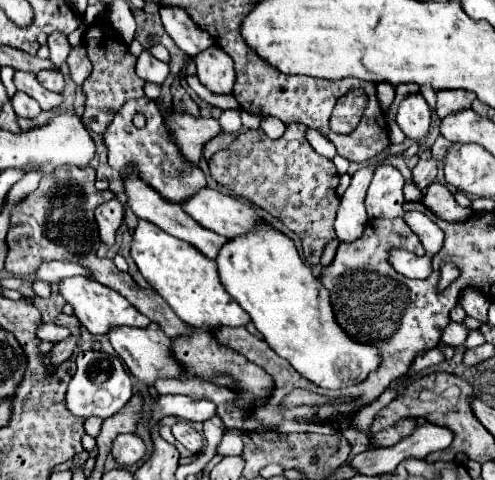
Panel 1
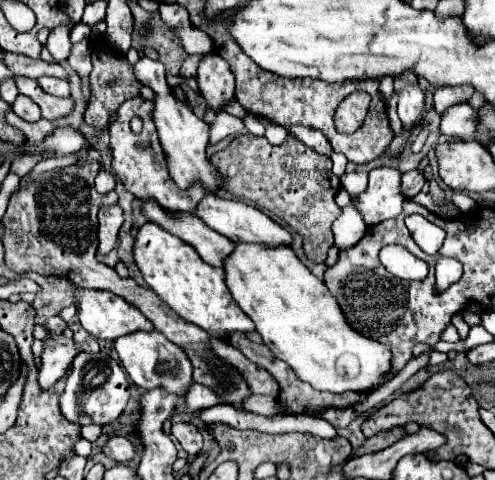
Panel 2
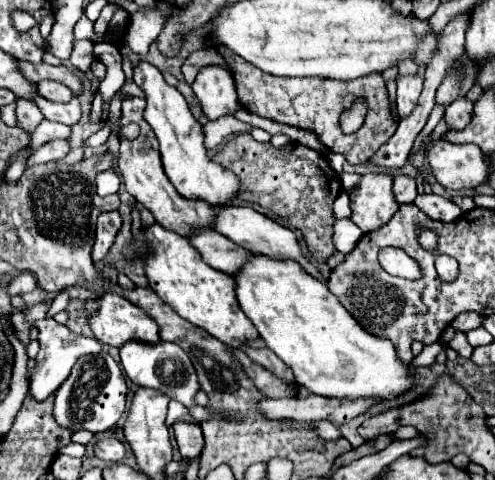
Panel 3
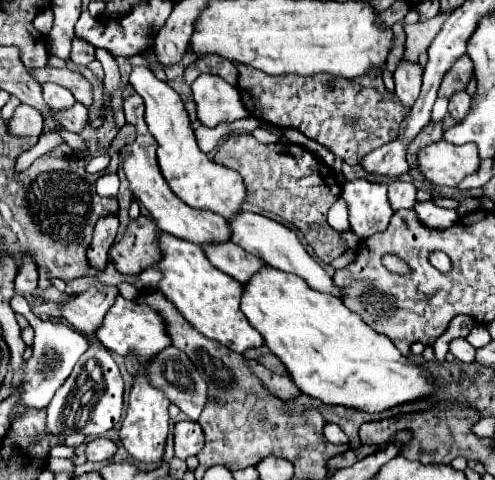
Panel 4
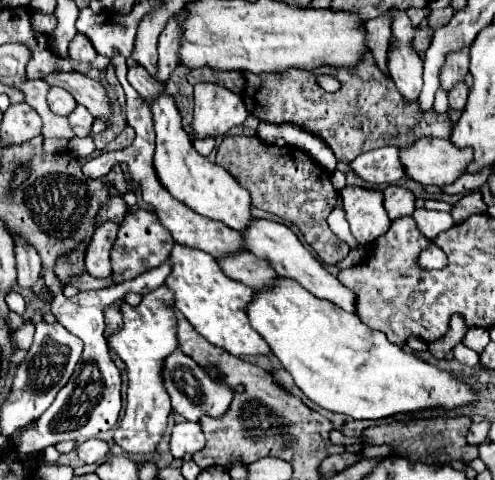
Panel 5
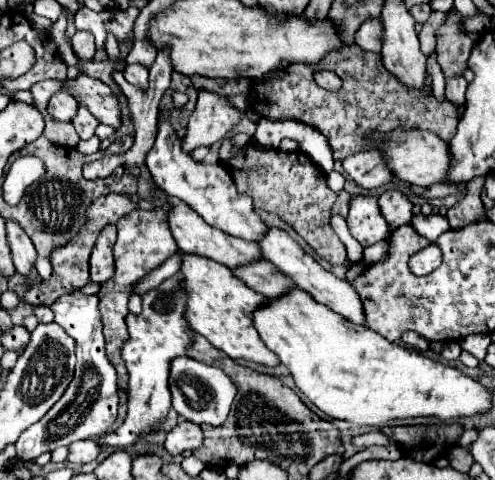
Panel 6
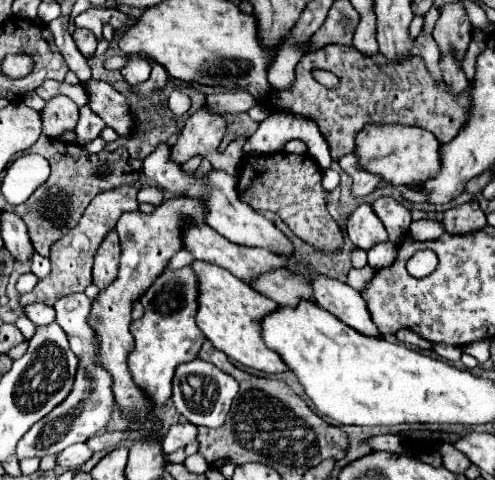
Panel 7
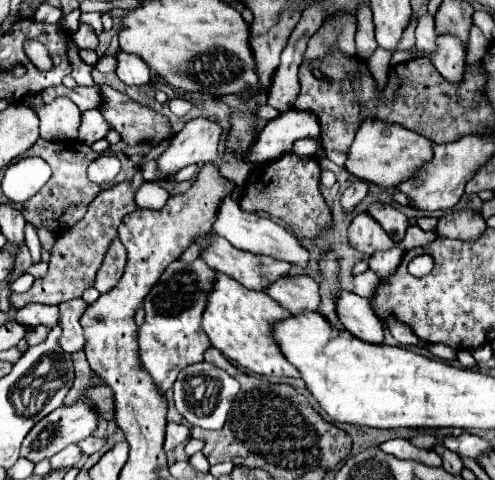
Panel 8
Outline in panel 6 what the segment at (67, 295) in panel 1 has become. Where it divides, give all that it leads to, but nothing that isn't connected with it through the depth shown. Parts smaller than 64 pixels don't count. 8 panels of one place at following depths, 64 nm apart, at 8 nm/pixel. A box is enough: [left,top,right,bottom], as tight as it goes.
[98,276,192,450]

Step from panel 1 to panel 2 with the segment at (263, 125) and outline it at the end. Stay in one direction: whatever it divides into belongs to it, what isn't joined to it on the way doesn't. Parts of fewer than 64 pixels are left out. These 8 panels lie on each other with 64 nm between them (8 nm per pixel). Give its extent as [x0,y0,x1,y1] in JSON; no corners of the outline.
[266,124,286,144]

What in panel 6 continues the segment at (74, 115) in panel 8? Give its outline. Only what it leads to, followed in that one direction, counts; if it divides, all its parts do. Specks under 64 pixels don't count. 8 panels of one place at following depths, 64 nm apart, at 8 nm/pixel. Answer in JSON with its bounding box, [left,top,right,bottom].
[48,98,78,122]

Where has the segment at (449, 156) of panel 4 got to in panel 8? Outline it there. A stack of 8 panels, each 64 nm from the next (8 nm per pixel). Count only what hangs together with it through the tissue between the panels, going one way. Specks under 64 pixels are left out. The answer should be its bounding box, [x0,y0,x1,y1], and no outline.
[346,120,432,188]

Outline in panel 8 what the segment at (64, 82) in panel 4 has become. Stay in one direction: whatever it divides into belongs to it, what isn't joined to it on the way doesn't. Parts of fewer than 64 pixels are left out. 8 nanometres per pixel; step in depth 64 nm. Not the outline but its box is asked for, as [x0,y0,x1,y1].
[98,84,172,146]

